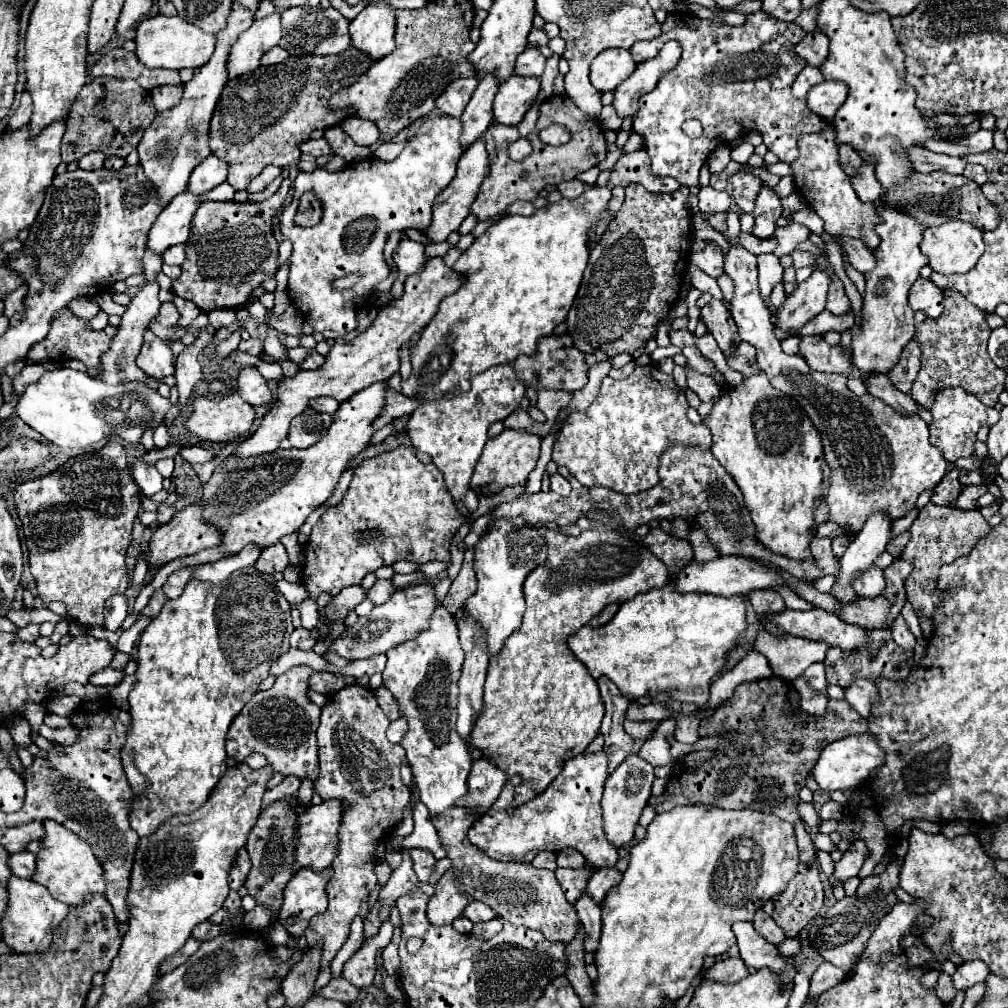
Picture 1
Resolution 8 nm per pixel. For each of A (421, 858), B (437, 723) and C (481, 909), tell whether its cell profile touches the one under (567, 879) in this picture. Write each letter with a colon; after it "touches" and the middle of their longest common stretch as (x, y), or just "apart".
A: apart
B: apart
C: apart

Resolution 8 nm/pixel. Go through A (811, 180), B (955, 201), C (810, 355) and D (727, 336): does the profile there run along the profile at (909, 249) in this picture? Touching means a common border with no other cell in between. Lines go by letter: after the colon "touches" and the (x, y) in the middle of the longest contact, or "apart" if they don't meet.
A: touches (876, 226)
B: touches (904, 213)
C: touches (851, 358)
D: apart

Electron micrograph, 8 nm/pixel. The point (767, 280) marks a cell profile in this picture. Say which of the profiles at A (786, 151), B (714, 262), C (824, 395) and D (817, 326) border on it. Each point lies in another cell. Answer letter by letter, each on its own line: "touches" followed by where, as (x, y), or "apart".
A: apart
B: apart
C: touches (758, 284)
D: apart

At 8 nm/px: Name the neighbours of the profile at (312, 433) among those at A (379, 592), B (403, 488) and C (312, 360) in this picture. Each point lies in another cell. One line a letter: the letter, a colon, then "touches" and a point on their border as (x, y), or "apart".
A: apart
B: apart
C: apart

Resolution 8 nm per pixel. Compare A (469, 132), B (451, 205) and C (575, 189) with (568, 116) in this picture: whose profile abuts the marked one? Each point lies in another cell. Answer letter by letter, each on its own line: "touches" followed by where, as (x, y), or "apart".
A: touches (485, 129)
B: touches (486, 174)
C: touches (566, 180)

